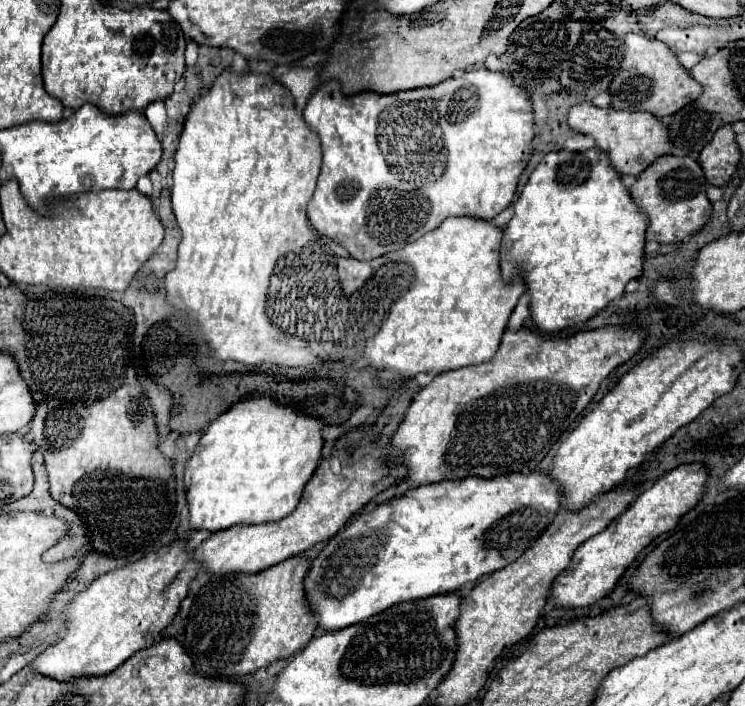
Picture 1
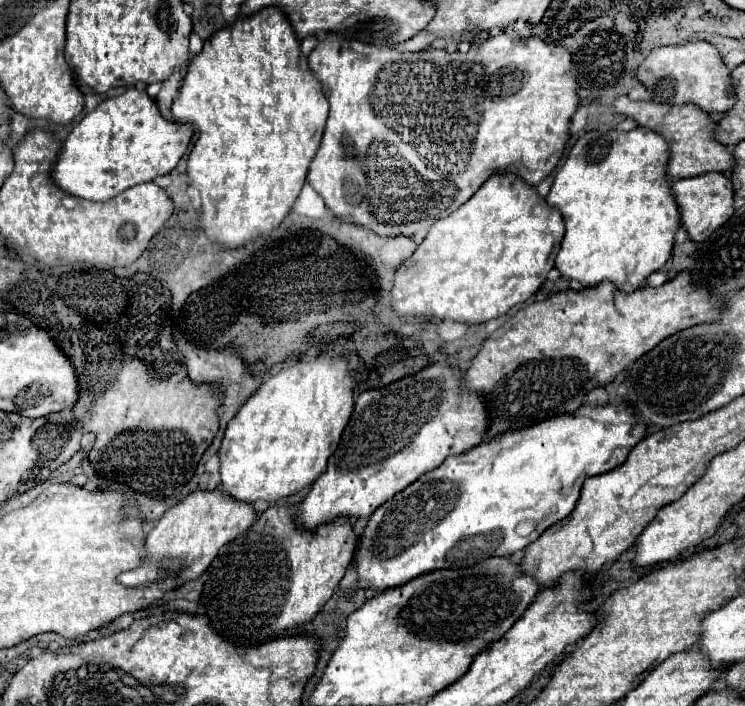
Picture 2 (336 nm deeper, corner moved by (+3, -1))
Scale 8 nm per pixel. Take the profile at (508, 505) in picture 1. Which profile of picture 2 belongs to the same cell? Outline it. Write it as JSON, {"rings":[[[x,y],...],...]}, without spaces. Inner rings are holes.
{"rings":[[[617,399],[605,407],[583,405],[573,415],[559,415],[557,419],[537,423],[537,427],[513,431],[501,435],[501,439],[493,439],[493,443],[481,443],[467,453],[447,457],[437,469],[421,475],[369,517],[355,551],[359,585],[373,593],[383,593],[431,571],[465,569],[491,557],[511,557],[515,551],[523,551],[529,543],[539,539],[547,527],[573,511],[587,477],[621,465],[645,433],[647,427],[637,423],[637,419],[621,407],[621,399]]]}

